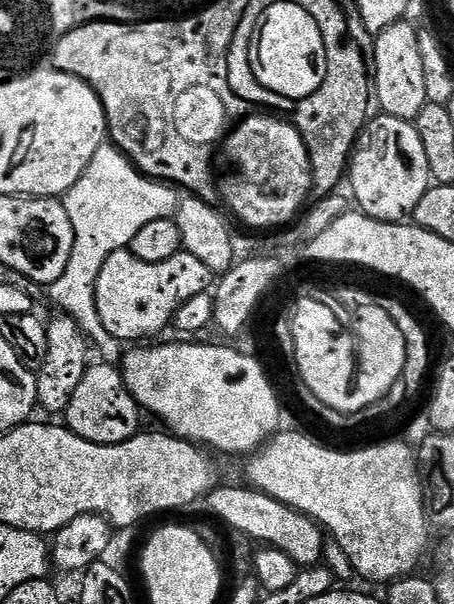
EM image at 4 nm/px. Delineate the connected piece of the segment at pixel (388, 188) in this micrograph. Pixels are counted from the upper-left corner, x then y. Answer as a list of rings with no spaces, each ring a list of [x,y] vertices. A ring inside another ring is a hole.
[[[387,114],[374,115],[366,122],[361,136],[357,138],[357,145],[349,160],[347,168],[347,187],[353,190],[352,198],[357,198],[356,206],[361,214],[368,215],[371,219],[378,219],[384,223],[399,223],[408,220],[413,214],[415,205],[419,205],[423,193],[431,186],[427,153],[423,149],[423,140],[417,132],[416,122]]]

